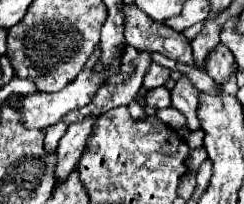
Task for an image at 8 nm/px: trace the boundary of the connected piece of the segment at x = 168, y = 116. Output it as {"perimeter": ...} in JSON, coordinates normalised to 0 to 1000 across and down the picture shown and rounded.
{"perimeter":[[[652,534],[652,544],[643,544],[643,574],[652,574],[676,613],[693,613],[693,623],[709,623],[709,632],[734,632],[734,623],[758,613],[758,574],[750,574],[734,544],[717,544],[717,534]]]}

